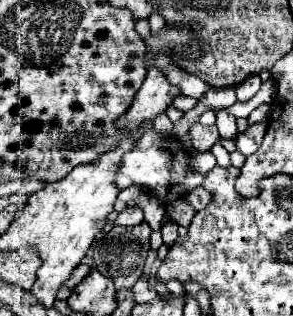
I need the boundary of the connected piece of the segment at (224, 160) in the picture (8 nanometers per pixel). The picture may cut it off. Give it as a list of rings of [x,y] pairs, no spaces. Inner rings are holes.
[[[219,139],[215,145],[213,145],[211,153],[213,153],[213,157],[217,159],[217,165],[219,165],[219,167],[229,167],[229,165],[231,165],[231,161],[229,161],[229,153],[223,149],[221,139]]]

